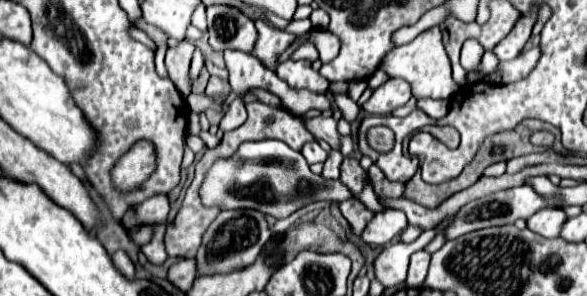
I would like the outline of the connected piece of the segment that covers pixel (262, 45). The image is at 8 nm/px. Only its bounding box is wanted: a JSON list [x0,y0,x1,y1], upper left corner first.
[251,20,295,70]

